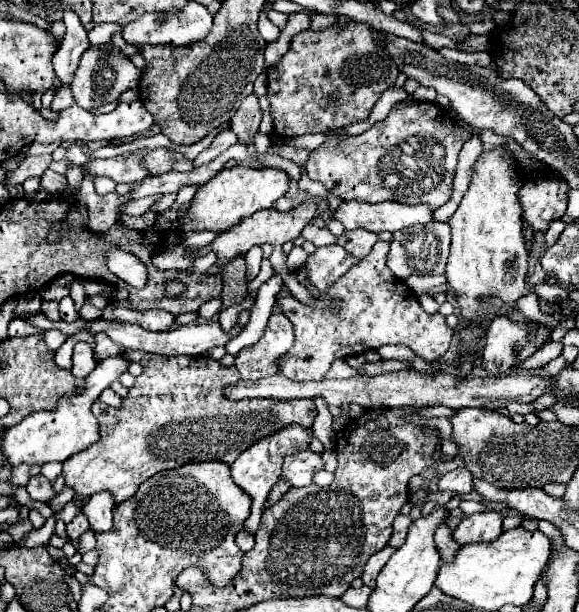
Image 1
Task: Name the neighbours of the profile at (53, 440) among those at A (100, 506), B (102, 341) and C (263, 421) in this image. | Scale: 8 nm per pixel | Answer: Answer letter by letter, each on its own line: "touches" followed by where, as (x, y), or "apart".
A: apart
B: touches (111, 356)
C: touches (98, 433)

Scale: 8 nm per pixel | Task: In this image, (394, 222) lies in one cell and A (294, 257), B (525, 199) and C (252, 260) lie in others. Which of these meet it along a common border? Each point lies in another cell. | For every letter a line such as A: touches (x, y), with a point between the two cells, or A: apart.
A: apart
B: apart
C: apart

